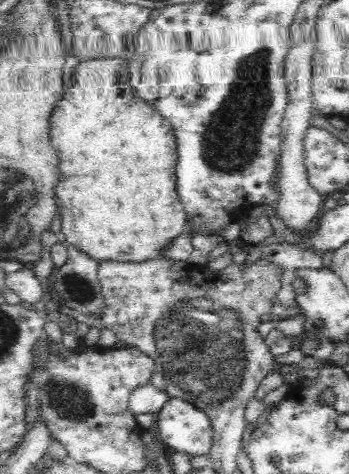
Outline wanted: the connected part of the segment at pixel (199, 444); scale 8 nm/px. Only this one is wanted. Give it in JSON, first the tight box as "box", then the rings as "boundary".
{"box":[157,399,213,456],"boundary":[[[168,399],[157,412],[157,439],[169,452],[184,452],[190,456],[209,454],[213,443],[213,428],[209,416],[182,399]]]}

